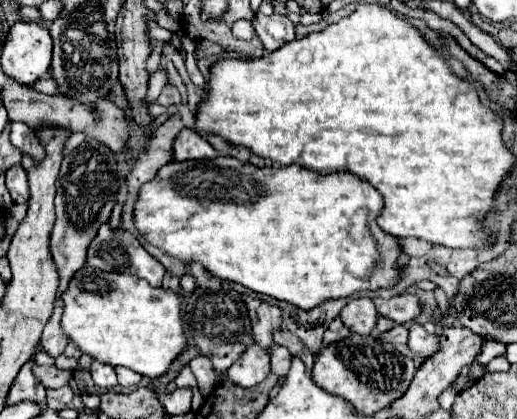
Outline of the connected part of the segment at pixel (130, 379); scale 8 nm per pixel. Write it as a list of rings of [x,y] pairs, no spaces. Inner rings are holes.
[[[118,367],[118,369],[116,369],[116,375],[118,375],[118,383],[120,383],[122,387],[138,385],[140,379],[142,379],[142,375],[138,375],[136,371],[130,371],[130,369],[126,369],[126,367]]]

